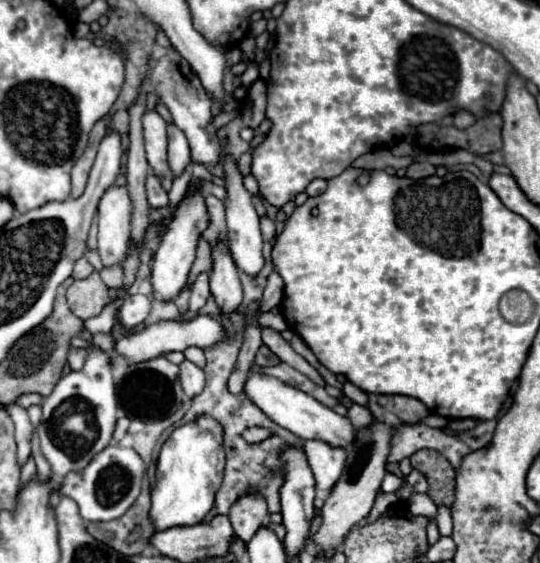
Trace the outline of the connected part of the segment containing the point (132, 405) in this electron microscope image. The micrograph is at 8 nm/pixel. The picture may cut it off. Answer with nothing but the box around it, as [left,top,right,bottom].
[117,356,183,422]

